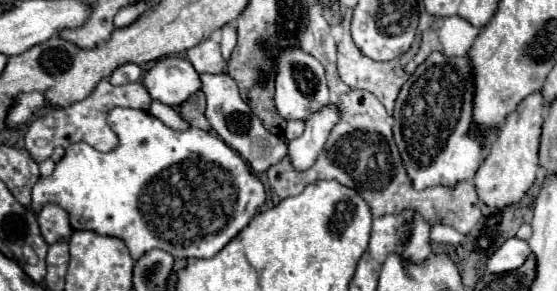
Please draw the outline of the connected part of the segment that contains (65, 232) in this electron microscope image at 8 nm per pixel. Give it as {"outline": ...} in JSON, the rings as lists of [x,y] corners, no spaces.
{"outline":[[[46,204],[40,210],[40,214],[38,214],[38,222],[40,222],[42,236],[44,236],[44,240],[48,244],[54,244],[54,242],[60,242],[60,240],[68,240],[70,234],[72,234],[68,214],[60,206]]]}

